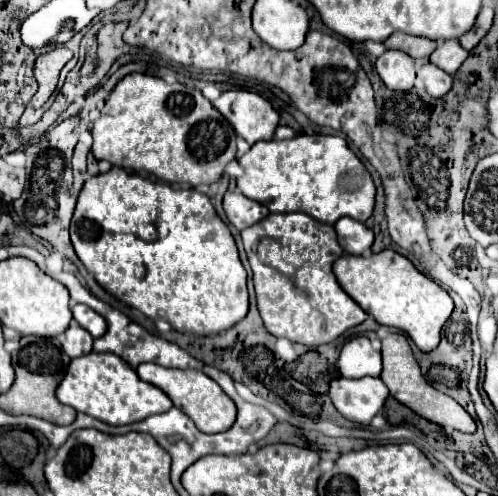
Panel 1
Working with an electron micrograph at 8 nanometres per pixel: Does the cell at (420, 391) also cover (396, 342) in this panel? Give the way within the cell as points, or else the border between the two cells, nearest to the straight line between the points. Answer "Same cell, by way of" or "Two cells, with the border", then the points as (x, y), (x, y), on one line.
Same cell, by way of (404, 369)

